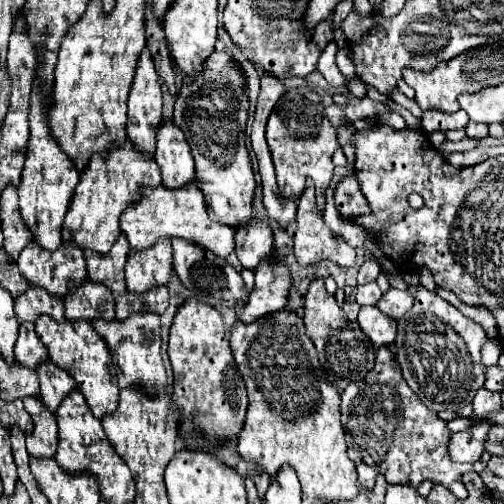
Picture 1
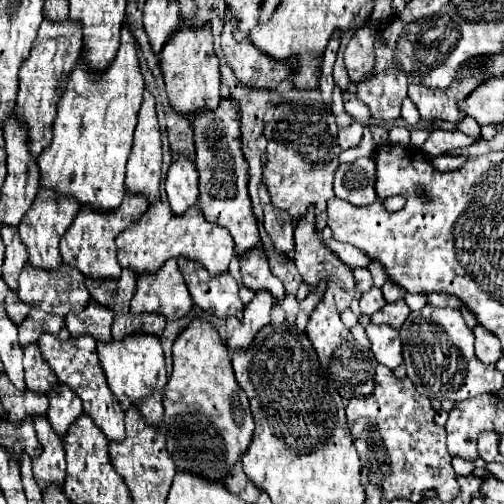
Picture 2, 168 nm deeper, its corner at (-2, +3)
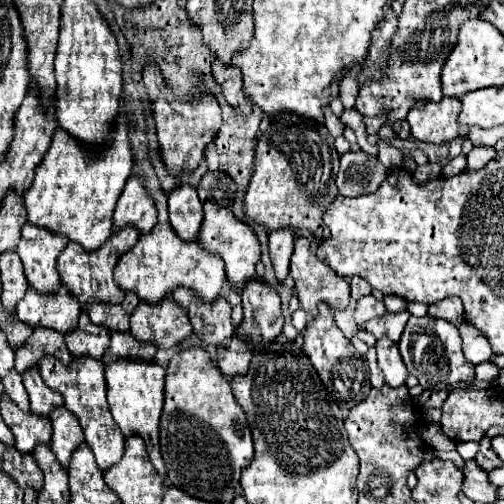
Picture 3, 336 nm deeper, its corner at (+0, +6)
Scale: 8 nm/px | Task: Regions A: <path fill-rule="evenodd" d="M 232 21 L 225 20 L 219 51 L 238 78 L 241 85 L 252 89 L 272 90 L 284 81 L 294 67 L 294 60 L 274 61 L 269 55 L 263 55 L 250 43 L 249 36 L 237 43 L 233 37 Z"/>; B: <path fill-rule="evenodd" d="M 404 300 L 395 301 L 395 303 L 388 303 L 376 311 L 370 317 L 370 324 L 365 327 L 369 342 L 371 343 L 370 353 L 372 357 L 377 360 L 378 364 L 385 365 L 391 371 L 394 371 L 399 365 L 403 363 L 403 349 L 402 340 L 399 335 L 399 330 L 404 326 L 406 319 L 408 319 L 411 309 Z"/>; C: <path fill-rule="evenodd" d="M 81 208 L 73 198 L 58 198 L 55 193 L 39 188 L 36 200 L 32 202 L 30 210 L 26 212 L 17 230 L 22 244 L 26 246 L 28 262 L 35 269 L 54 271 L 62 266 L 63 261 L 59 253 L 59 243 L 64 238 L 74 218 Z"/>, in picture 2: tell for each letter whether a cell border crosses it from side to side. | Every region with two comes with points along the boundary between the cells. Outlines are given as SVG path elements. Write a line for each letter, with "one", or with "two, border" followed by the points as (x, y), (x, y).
A: one
B: two, border (371, 322), (387, 324), (398, 330)
C: one

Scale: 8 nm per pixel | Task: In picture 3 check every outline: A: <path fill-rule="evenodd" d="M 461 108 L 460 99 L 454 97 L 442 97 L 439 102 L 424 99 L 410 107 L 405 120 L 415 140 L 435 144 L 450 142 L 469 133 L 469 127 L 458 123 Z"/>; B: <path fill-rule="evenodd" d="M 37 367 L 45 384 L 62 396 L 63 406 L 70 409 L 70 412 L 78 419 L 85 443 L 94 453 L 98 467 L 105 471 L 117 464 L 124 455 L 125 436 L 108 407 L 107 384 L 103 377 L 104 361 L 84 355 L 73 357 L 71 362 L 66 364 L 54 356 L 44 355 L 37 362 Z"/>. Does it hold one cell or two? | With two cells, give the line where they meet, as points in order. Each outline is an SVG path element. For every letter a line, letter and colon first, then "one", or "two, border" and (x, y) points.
A: one
B: one

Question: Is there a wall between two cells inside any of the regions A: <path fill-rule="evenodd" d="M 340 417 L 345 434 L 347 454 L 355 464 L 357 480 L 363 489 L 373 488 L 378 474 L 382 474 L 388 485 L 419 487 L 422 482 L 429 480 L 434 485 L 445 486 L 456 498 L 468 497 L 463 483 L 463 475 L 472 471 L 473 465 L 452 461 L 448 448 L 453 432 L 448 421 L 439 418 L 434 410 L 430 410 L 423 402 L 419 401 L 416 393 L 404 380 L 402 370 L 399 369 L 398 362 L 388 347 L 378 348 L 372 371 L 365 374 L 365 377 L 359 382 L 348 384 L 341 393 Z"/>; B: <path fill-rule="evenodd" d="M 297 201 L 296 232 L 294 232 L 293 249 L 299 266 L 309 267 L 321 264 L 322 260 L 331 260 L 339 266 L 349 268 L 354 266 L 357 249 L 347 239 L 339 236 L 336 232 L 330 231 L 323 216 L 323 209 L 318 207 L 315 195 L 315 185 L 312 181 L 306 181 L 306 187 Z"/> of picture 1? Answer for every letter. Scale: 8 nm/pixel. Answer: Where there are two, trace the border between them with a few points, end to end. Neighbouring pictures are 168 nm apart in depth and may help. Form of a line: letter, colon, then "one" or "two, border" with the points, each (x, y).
A: one
B: one

